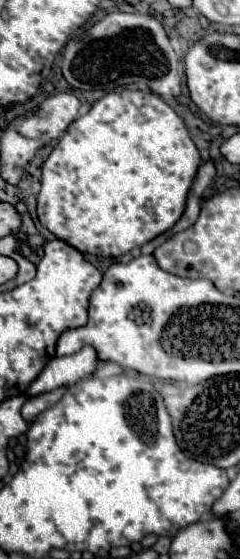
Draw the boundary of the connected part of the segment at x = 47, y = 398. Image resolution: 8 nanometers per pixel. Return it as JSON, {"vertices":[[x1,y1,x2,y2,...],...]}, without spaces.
{"vertices":[[63,385,61,389,55,389,55,391,49,391,49,393,41,393,41,395,37,395,37,397,29,397,29,399,25,401,23,409,21,409,23,419,25,419,27,423,31,423,33,417,37,417,37,413,49,409,49,405,55,405,55,403,61,399,61,395,65,393,65,389,67,389,67,387]]}

